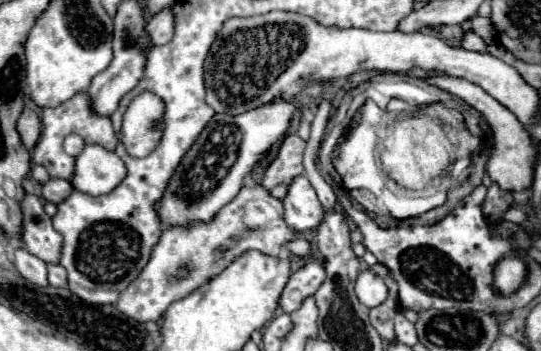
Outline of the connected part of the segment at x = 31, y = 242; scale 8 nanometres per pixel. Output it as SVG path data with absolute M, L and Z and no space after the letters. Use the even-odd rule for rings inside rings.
M25 193L21 201L23 213L23 231L21 231L21 245L37 255L47 263L59 263L61 255L61 241L63 237L53 229L51 217L45 213L43 203L37 195Z

